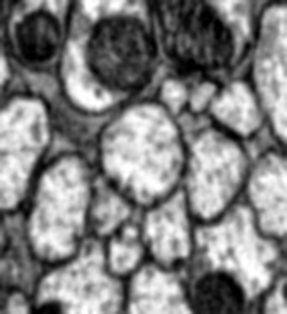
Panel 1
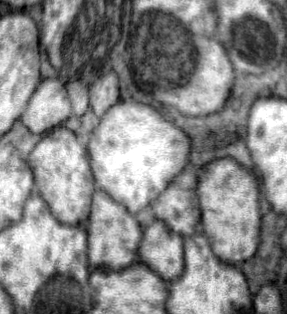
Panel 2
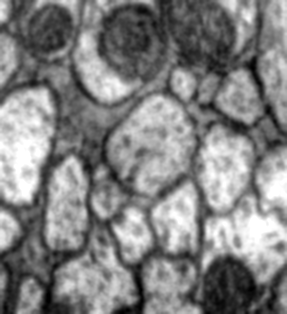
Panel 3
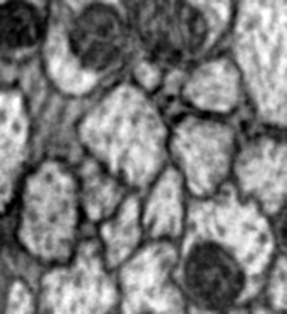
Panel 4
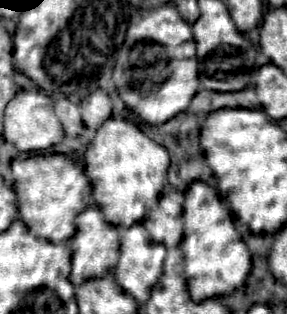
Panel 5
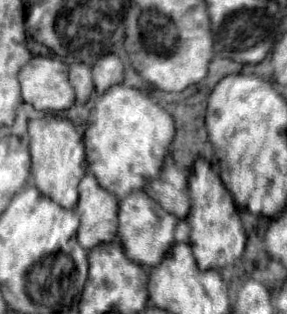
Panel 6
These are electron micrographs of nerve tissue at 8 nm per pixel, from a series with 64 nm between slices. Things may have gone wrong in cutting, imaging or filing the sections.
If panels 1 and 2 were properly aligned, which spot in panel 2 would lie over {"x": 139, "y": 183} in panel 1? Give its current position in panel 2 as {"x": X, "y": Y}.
{"x": 141, "y": 185}

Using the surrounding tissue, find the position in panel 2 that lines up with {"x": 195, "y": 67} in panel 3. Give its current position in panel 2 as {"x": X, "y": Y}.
{"x": 94, "y": 74}

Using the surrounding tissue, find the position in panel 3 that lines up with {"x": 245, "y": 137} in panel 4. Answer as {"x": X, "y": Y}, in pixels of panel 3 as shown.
{"x": 267, "y": 147}

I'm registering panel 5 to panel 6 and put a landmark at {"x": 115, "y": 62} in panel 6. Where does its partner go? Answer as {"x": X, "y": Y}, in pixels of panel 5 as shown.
{"x": 103, "y": 97}

